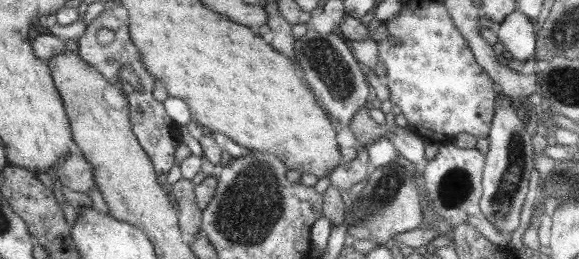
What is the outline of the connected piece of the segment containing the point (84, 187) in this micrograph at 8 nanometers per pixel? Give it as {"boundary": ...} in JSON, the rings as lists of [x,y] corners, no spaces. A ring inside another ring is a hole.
{"boundary":[[[70,155],[57,163],[59,176],[58,181],[71,191],[78,192],[78,195],[87,194],[91,187],[95,186],[93,180],[93,168],[81,155]]]}

